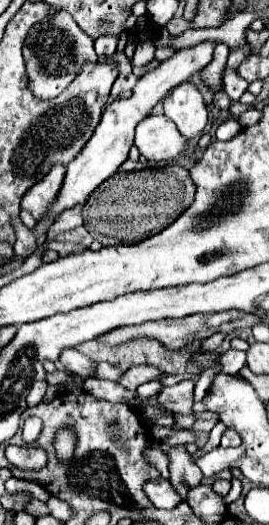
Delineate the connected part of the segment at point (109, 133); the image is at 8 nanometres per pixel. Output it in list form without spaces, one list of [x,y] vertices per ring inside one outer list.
[[[204,41],[198,43],[194,47],[188,49],[180,49],[176,51],[170,59],[162,61],[158,69],[146,73],[134,87],[132,97],[130,99],[118,99],[114,103],[110,103],[104,113],[102,119],[94,131],[94,135],[88,139],[88,143],[84,145],[84,149],[74,157],[74,161],[70,161],[66,165],[66,177],[64,183],[58,191],[58,197],[50,203],[50,209],[46,211],[44,219],[58,219],[66,209],[72,209],[76,205],[84,205],[88,195],[100,185],[104,183],[108,177],[112,177],[118,167],[128,159],[128,151],[134,143],[134,129],[136,125],[150,115],[150,111],[154,109],[154,105],[164,99],[164,95],[174,89],[176,85],[184,83],[186,79],[190,79],[196,71],[202,71],[210,61],[212,61],[212,51],[214,51],[214,43]]]

